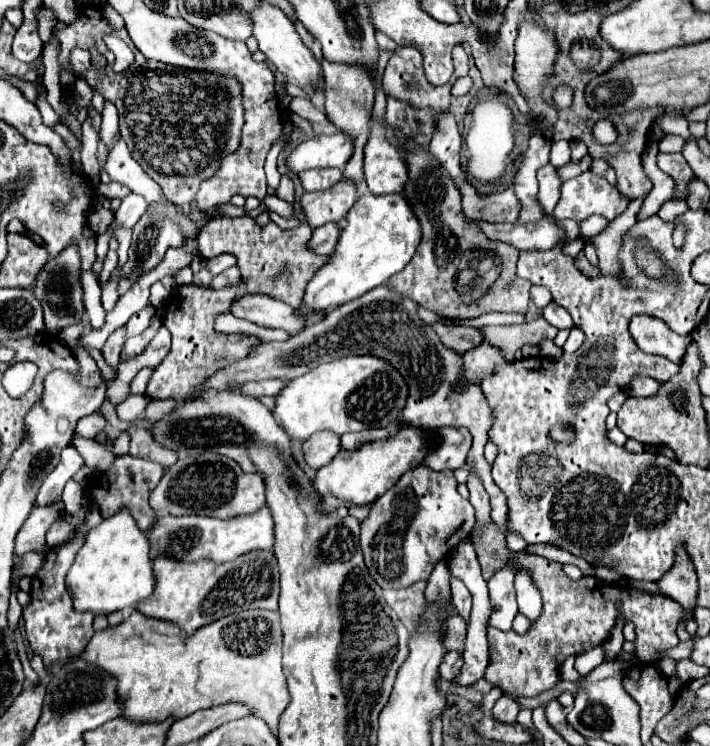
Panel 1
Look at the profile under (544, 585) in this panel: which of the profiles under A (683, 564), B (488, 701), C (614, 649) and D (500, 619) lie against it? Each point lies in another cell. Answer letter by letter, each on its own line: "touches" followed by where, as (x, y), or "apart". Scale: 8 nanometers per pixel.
A: touches (676, 601)
B: touches (499, 687)
C: touches (615, 625)
D: touches (503, 566)

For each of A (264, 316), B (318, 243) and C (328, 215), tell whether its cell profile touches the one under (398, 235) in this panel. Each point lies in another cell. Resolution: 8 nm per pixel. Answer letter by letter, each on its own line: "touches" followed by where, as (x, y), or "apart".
A: touches (298, 314)
B: touches (337, 240)
C: touches (349, 208)

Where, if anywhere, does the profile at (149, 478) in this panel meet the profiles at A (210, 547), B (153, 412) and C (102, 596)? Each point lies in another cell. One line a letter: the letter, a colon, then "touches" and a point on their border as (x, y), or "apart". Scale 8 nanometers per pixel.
A: touches (153, 525)
B: apart
C: touches (131, 515)

